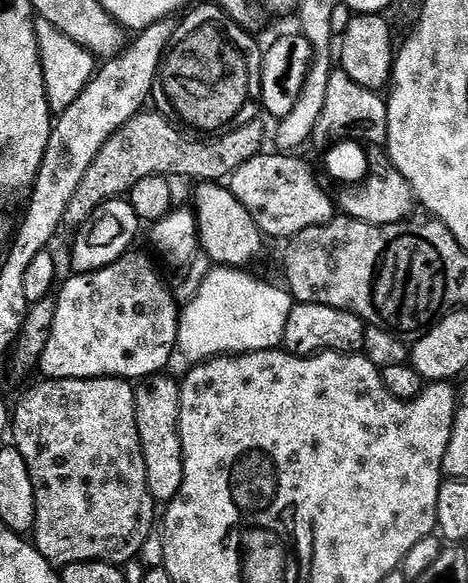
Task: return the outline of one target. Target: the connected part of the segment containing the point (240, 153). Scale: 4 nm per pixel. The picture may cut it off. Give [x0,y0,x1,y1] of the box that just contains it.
[65,112,273,227]

